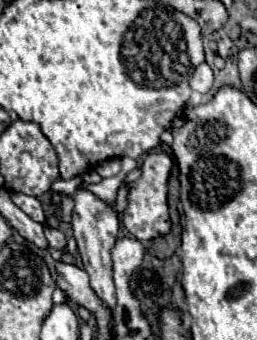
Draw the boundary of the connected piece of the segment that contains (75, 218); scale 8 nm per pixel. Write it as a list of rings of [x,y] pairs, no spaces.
[[[81,188],[73,194],[73,212],[71,212],[71,224],[73,224],[73,236],[77,240],[77,248],[81,250],[81,260],[85,266],[85,272],[89,274],[89,282],[97,298],[113,312],[115,300],[115,286],[113,286],[113,268],[111,268],[111,248],[117,240],[119,232],[119,218],[117,210],[113,210],[109,204],[101,202],[95,194],[91,194],[87,188]]]

